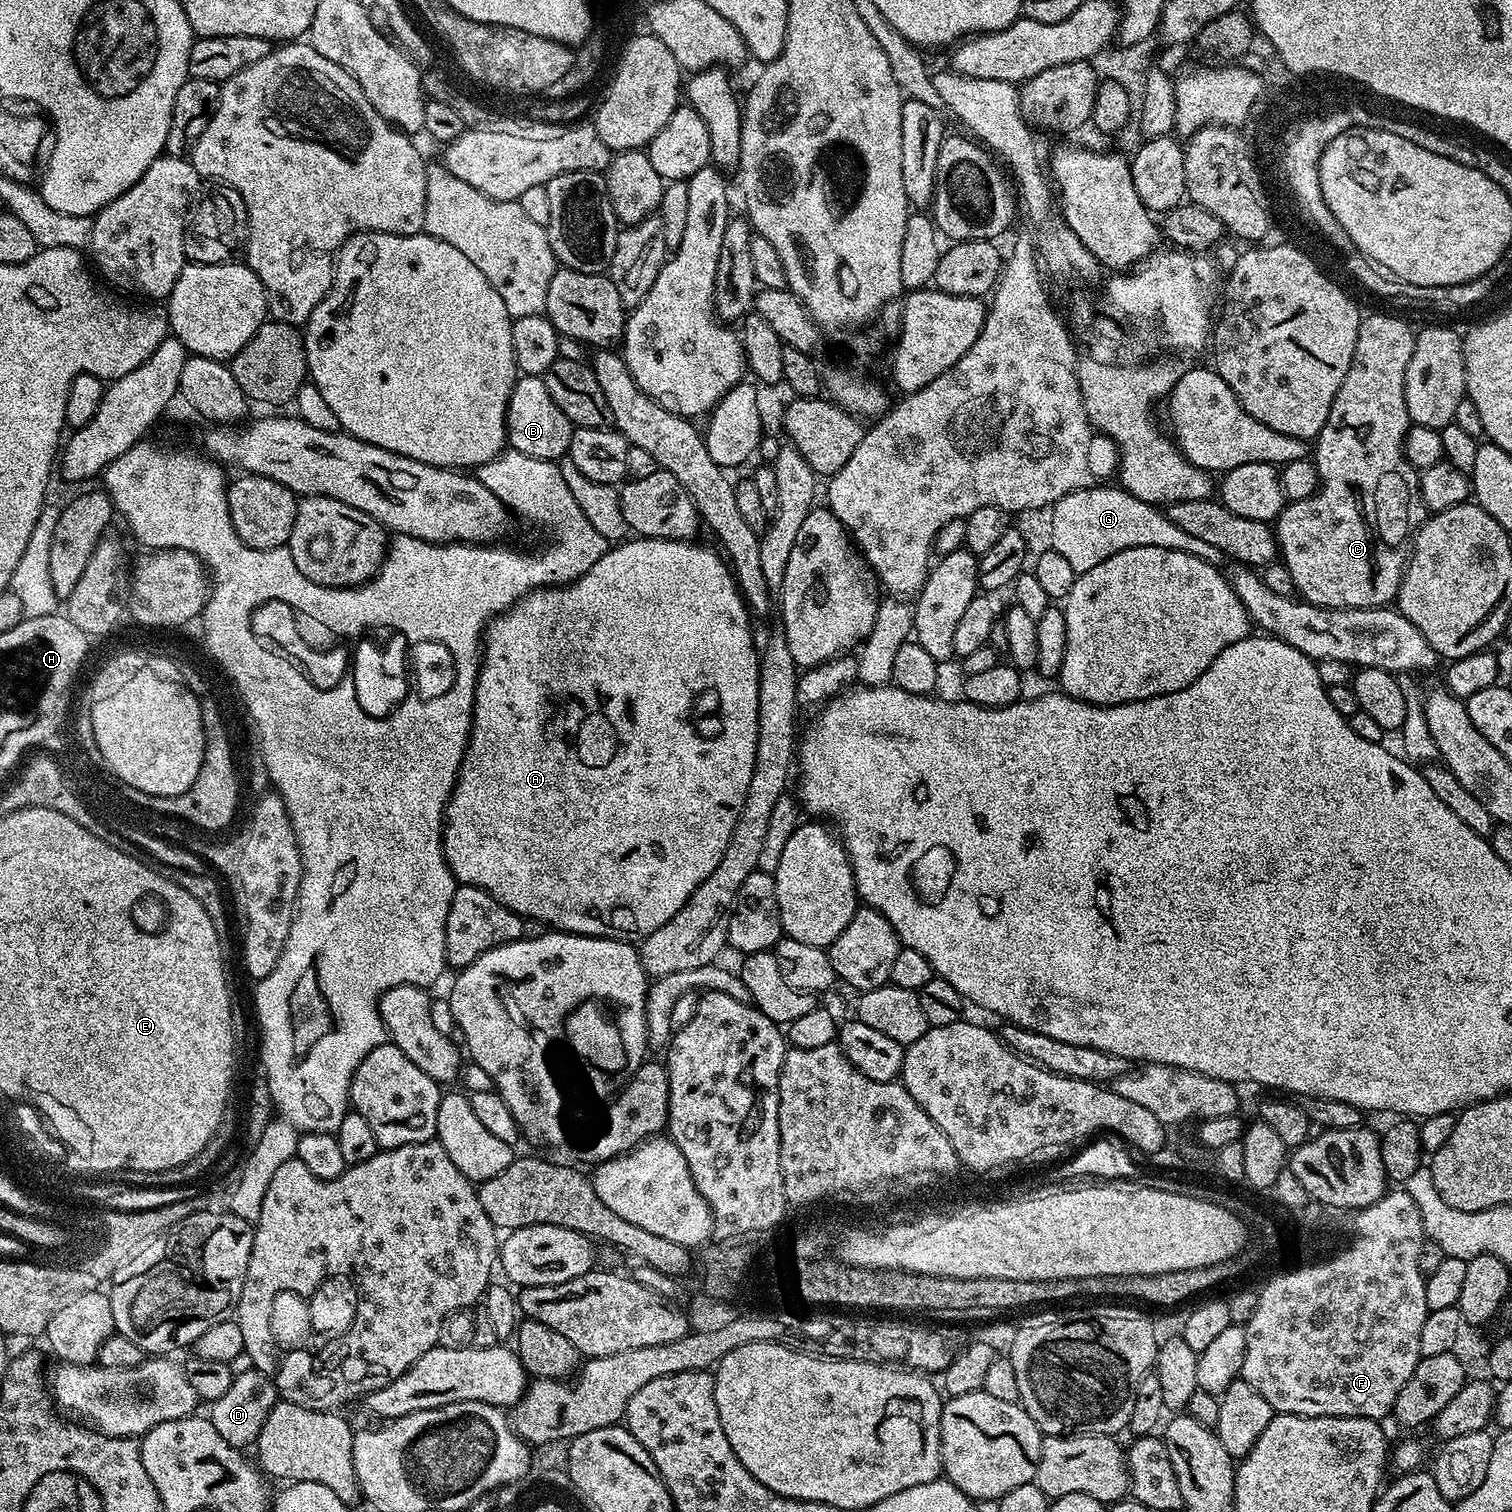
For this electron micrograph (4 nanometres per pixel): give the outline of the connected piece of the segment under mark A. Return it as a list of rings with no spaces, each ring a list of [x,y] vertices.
[[[631,538],[631,539],[632,539],[632,540],[628,540],[628,539],[625,539],[625,540],[624,540],[624,541],[623,541],[623,542],[620,542],[620,543],[624,543],[624,542],[625,542],[625,544],[620,544],[620,545],[618,545],[618,546],[617,546],[617,548],[616,548],[616,545],[615,545],[615,546],[612,546],[612,547],[609,547],[609,549],[608,549],[608,551],[607,551],[607,552],[604,552],[604,553],[603,553],[603,554],[602,554],[602,558],[598,558],[598,562],[594,562],[594,566],[590,566],[590,570],[586,570],[586,574],[582,574],[582,575],[581,575],[581,576],[579,576],[579,578],[578,578],[578,579],[577,579],[577,580],[573,580],[573,581],[572,581],[572,583],[570,583],[570,584],[562,584],[562,585],[559,585],[559,586],[549,586],[549,587],[546,587],[546,588],[533,588],[533,589],[532,589],[532,591],[531,591],[531,592],[528,592],[528,593],[527,593],[527,594],[525,594],[525,596],[524,596],[524,597],[522,597],[522,598],[521,598],[521,599],[520,599],[520,600],[517,600],[517,601],[516,601],[516,603],[515,603],[515,604],[511,604],[511,605],[510,605],[510,606],[509,606],[509,608],[507,608],[507,609],[506,609],[506,610],[505,610],[505,612],[501,612],[501,613],[499,613],[499,614],[497,614],[497,615],[495,615],[495,616],[493,616],[493,617],[492,617],[492,619],[491,619],[491,620],[489,620],[489,621],[488,621],[488,623],[487,623],[487,625],[486,625],[486,627],[485,627],[485,630],[484,630],[484,634],[483,634],[483,637],[482,637],[482,659],[481,659],[481,662],[480,662],[480,673],[479,673],[479,674],[478,674],[478,678],[477,678],[477,679],[476,679],[476,693],[475,693],[475,694],[474,694],[474,706],[473,706],[473,707],[472,707],[472,729],[471,729],[471,730],[470,730],[470,734],[469,734],[469,735],[468,735],[468,745],[467,745],[467,746],[466,746],[466,750],[465,750],[465,751],[464,751],[464,757],[463,757],[463,758],[462,758],[462,762],[461,762],[461,763],[460,763],[460,769],[459,769],[459,770],[458,770],[458,774],[457,774],[457,775],[456,775],[456,784],[455,784],[455,786],[454,786],[454,787],[452,787],[452,793],[451,793],[451,794],[450,794],[450,798],[449,798],[449,799],[448,799],[448,805],[446,805],[446,807],[444,807],[444,830],[443,830],[443,834],[444,834],[444,863],[446,863],[446,864],[448,864],[448,866],[449,866],[449,868],[450,868],[450,870],[451,870],[451,871],[452,871],[452,873],[453,873],[453,874],[454,874],[454,878],[455,878],[455,879],[456,879],[456,880],[457,880],[457,882],[459,882],[459,883],[460,883],[460,884],[469,884],[469,885],[470,885],[470,886],[474,886],[474,887],[475,887],[475,888],[481,888],[481,889],[482,889],[482,890],[486,890],[486,894],[490,894],[490,895],[491,895],[491,896],[492,896],[492,897],[494,897],[494,898],[495,898],[495,900],[497,900],[497,901],[498,901],[498,902],[502,902],[502,906],[506,906],[506,907],[507,907],[507,908],[509,908],[509,909],[510,909],[510,910],[514,910],[514,911],[515,911],[515,912],[517,912],[517,914],[519,914],[519,915],[520,915],[520,916],[522,916],[522,917],[525,917],[525,918],[527,918],[527,919],[528,919],[528,920],[529,920],[529,921],[532,921],[532,922],[535,922],[535,923],[537,923],[537,924],[546,924],[546,925],[548,925],[548,927],[549,927],[549,929],[552,929],[552,930],[555,930],[555,931],[557,931],[557,932],[573,932],[573,933],[574,933],[574,934],[578,934],[578,935],[579,935],[579,936],[605,936],[605,937],[606,937],[606,938],[610,938],[610,939],[611,939],[611,940],[626,940],[626,941],[629,941],[629,942],[639,942],[639,941],[641,941],[641,940],[643,940],[643,939],[644,939],[644,937],[645,937],[645,936],[649,936],[649,935],[650,935],[650,934],[654,934],[654,930],[658,930],[658,926],[666,926],[666,922],[670,922],[670,918],[674,918],[674,914],[678,914],[678,910],[682,910],[682,906],[686,906],[686,902],[687,902],[687,901],[688,901],[688,899],[689,899],[689,898],[690,898],[690,894],[694,894],[694,890],[698,890],[698,886],[702,886],[702,882],[706,882],[706,878],[710,878],[710,874],[714,874],[714,866],[718,866],[718,862],[722,862],[722,854],[726,854],[726,846],[727,846],[727,845],[728,845],[728,843],[729,843],[729,842],[730,842],[730,838],[731,838],[731,837],[732,837],[732,835],[733,835],[733,834],[734,834],[734,826],[735,826],[735,825],[736,825],[736,823],[737,823],[737,822],[738,822],[738,814],[742,814],[742,802],[746,802],[746,790],[750,790],[750,774],[754,774],[754,758],[755,758],[755,757],[756,757],[756,751],[757,751],[757,750],[758,750],[758,680],[759,680],[759,678],[760,678],[760,652],[759,652],[759,651],[758,651],[758,644],[757,644],[757,648],[756,648],[756,644],[755,644],[755,642],[754,642],[754,641],[752,641],[752,624],[751,624],[751,622],[752,622],[752,623],[753,623],[753,621],[752,621],[752,620],[751,620],[751,619],[750,619],[750,613],[749,613],[749,611],[748,611],[748,605],[747,605],[747,604],[745,604],[745,602],[744,602],[744,598],[743,598],[743,596],[741,596],[741,595],[740,595],[740,588],[739,588],[739,586],[738,586],[738,585],[736,585],[736,577],[735,577],[735,575],[733,575],[733,573],[732,573],[732,572],[731,572],[731,571],[730,571],[730,568],[729,568],[729,565],[728,565],[728,564],[727,564],[727,563],[726,563],[726,560],[725,560],[725,557],[724,557],[724,556],[723,556],[723,555],[721,555],[721,553],[720,553],[720,552],[719,552],[719,551],[716,551],[716,552],[717,552],[717,553],[716,553],[716,552],[711,552],[711,550],[710,550],[710,549],[708,549],[708,548],[703,548],[703,546],[702,546],[702,545],[700,545],[700,544],[692,544],[692,543],[696,543],[696,542],[693,542],[693,541],[692,541],[692,540],[691,540],[691,539],[688,539],[688,538],[685,538],[685,539],[682,539],[682,540],[650,540],[650,539],[647,539],[647,538]]]

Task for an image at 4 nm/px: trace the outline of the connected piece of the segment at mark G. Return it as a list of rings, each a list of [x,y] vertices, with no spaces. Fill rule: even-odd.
[[[1119,486],[1096,487],[1074,490],[1052,505],[1054,524],[1052,551],[1062,554],[1062,558],[1066,558],[1070,566],[1074,566],[1077,574],[1094,570],[1098,562],[1106,562],[1106,558],[1122,554],[1122,550],[1130,550],[1134,546],[1158,546],[1166,550],[1178,550],[1194,554],[1217,566],[1225,563],[1226,557],[1222,550],[1218,550],[1218,546],[1209,546],[1208,543],[1202,542],[1202,538],[1193,538],[1192,535],[1186,534],[1182,526],[1174,526],[1167,511],[1161,510],[1157,505],[1142,502]]]

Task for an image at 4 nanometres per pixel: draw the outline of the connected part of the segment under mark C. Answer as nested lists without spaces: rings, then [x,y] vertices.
[[[1376,312],[1373,316],[1365,315],[1361,319],[1358,342],[1354,342],[1354,358],[1350,362],[1350,370],[1346,370],[1346,378],[1342,378],[1342,386],[1330,406],[1326,426],[1322,426],[1320,435],[1314,441],[1314,463],[1318,477],[1316,493],[1310,498],[1285,503],[1284,509],[1274,521],[1279,559],[1284,568],[1290,570],[1293,589],[1305,604],[1313,604],[1319,608],[1382,608],[1391,605],[1398,594],[1400,580],[1404,576],[1406,561],[1410,555],[1410,541],[1426,519],[1426,509],[1420,493],[1420,472],[1404,457],[1404,439],[1410,427],[1404,387],[1406,386],[1406,366],[1410,366],[1410,354],[1414,354],[1415,341],[1414,328],[1396,316]]]

